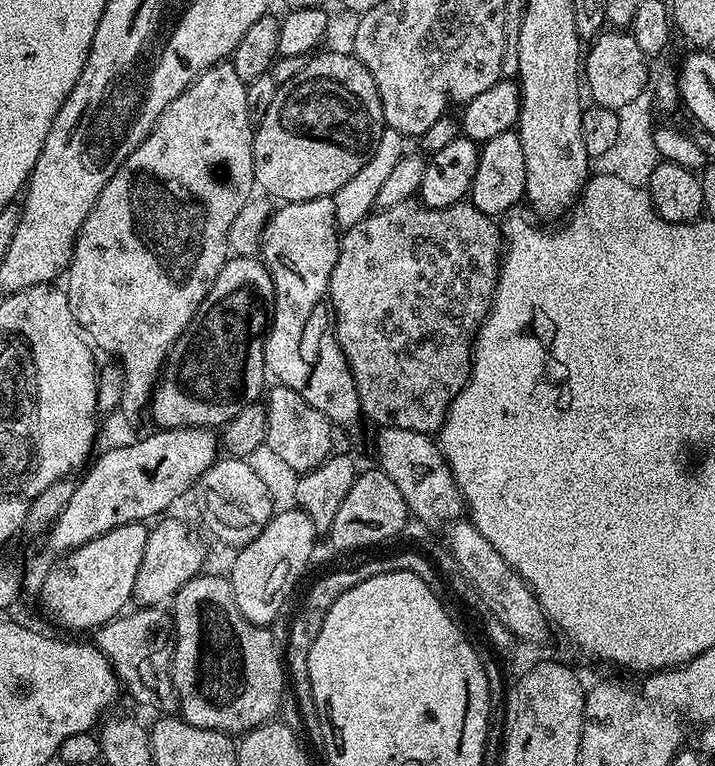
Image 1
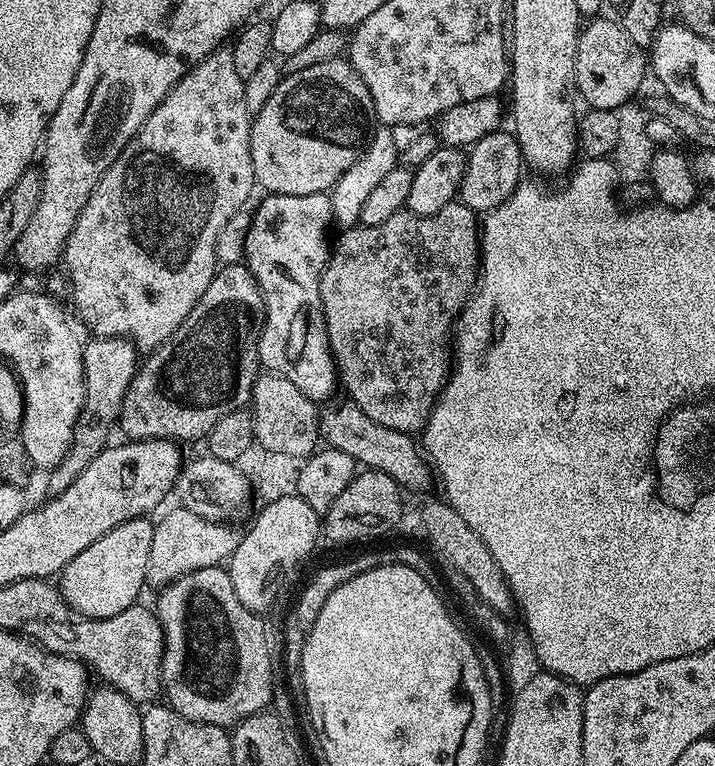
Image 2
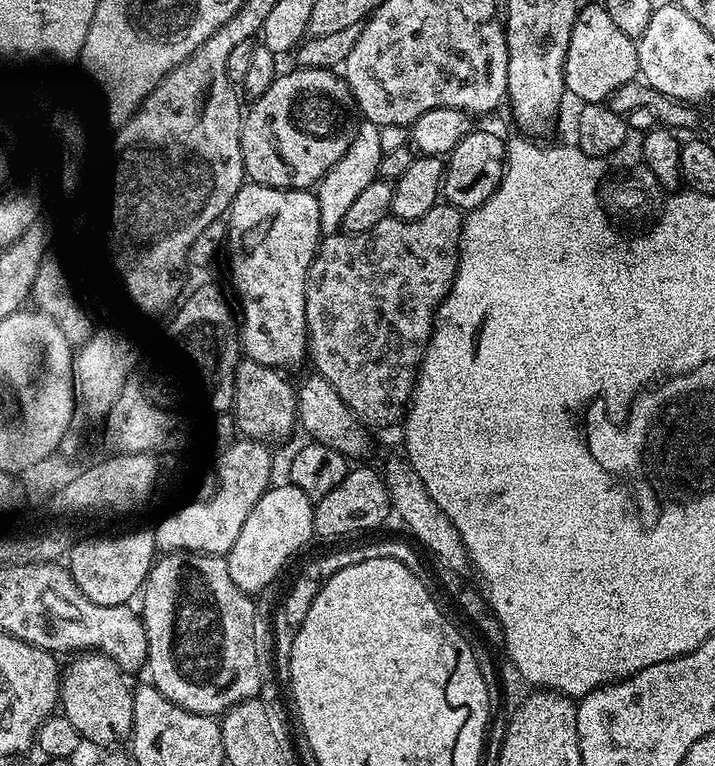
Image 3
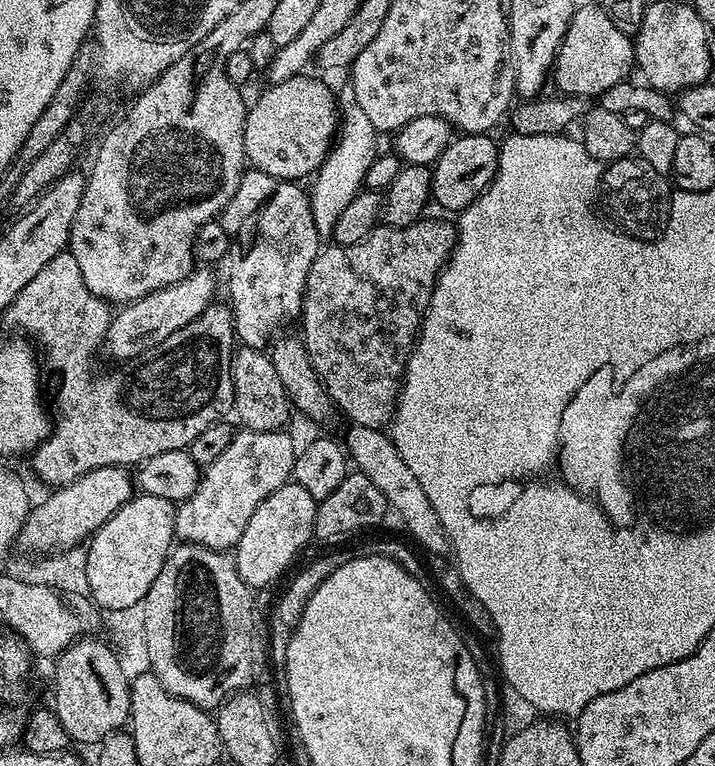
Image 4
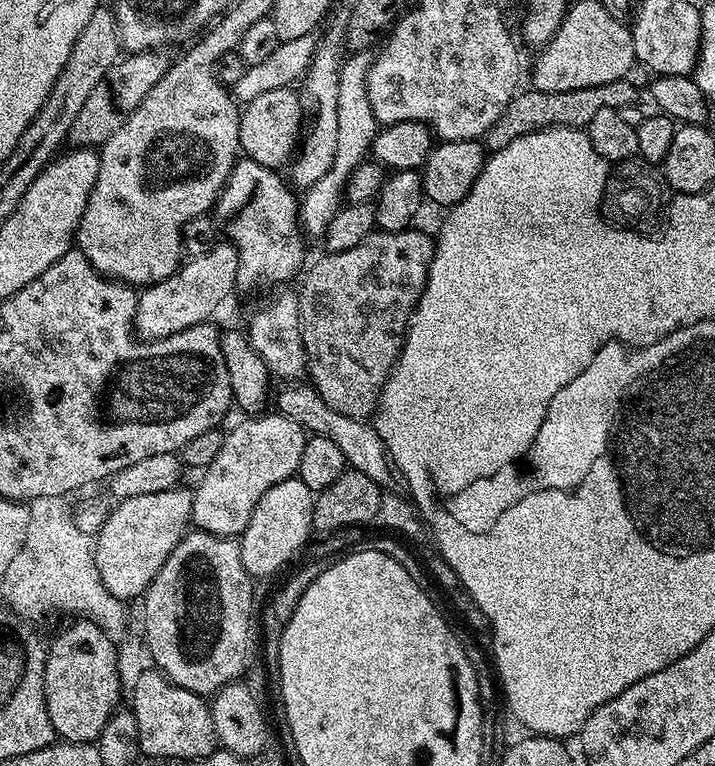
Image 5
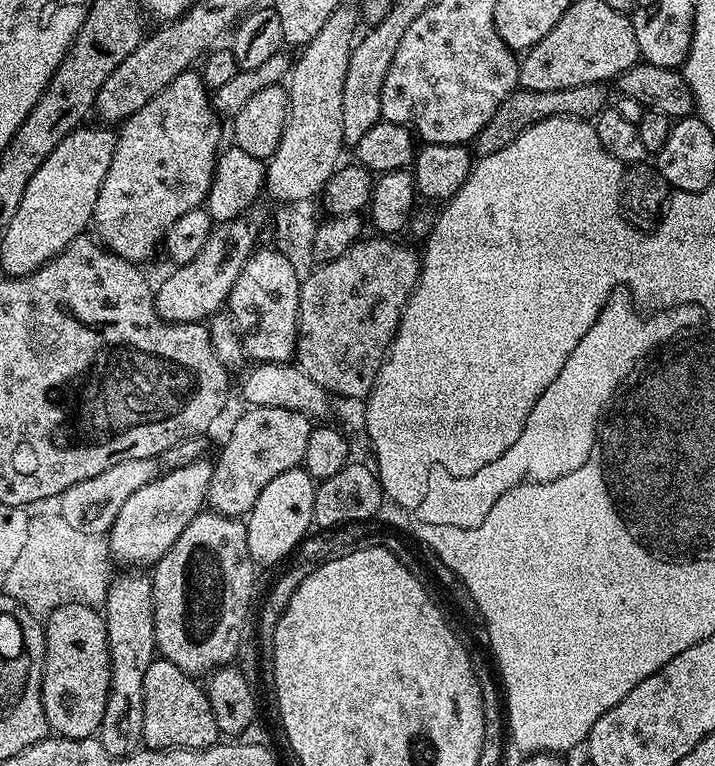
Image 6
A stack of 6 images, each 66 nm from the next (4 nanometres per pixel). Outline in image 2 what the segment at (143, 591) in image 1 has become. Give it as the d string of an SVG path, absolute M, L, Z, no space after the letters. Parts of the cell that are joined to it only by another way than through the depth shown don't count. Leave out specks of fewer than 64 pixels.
M176 506L173 512L168 512L160 521L155 521L154 538L150 542L147 583L156 584L155 586L173 584L187 572L223 565L234 554L241 537L241 533L232 528L231 523L208 521L189 508Z

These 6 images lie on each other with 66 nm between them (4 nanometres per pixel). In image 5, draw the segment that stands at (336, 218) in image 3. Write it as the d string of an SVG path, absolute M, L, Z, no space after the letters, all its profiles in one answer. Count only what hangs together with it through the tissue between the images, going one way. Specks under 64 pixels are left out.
M354 52L340 66L338 78L338 146L334 150L334 162L314 186L303 189L298 200L298 219L300 227L309 237L322 238L326 234L326 226L334 222L334 214L342 206L344 187L352 176L352 172L372 151L372 140L376 137L378 125L374 118L374 110L370 110L368 97L368 74L372 71L374 60L368 52Z

